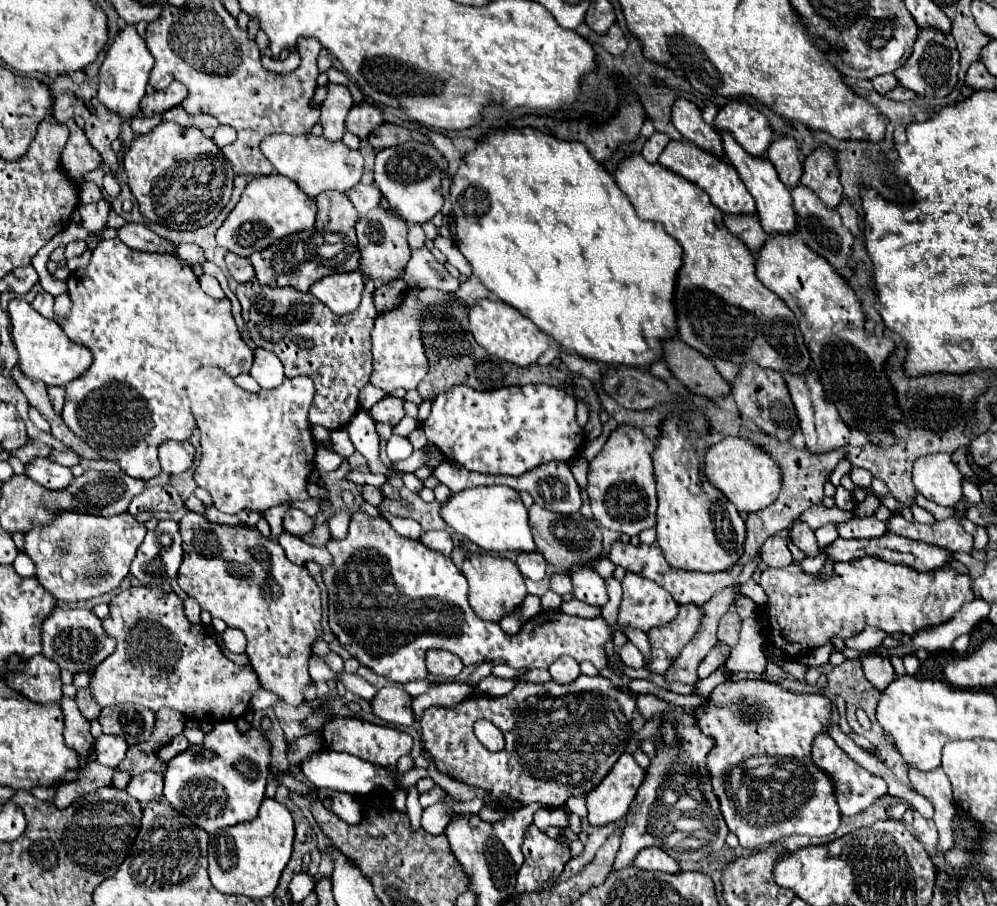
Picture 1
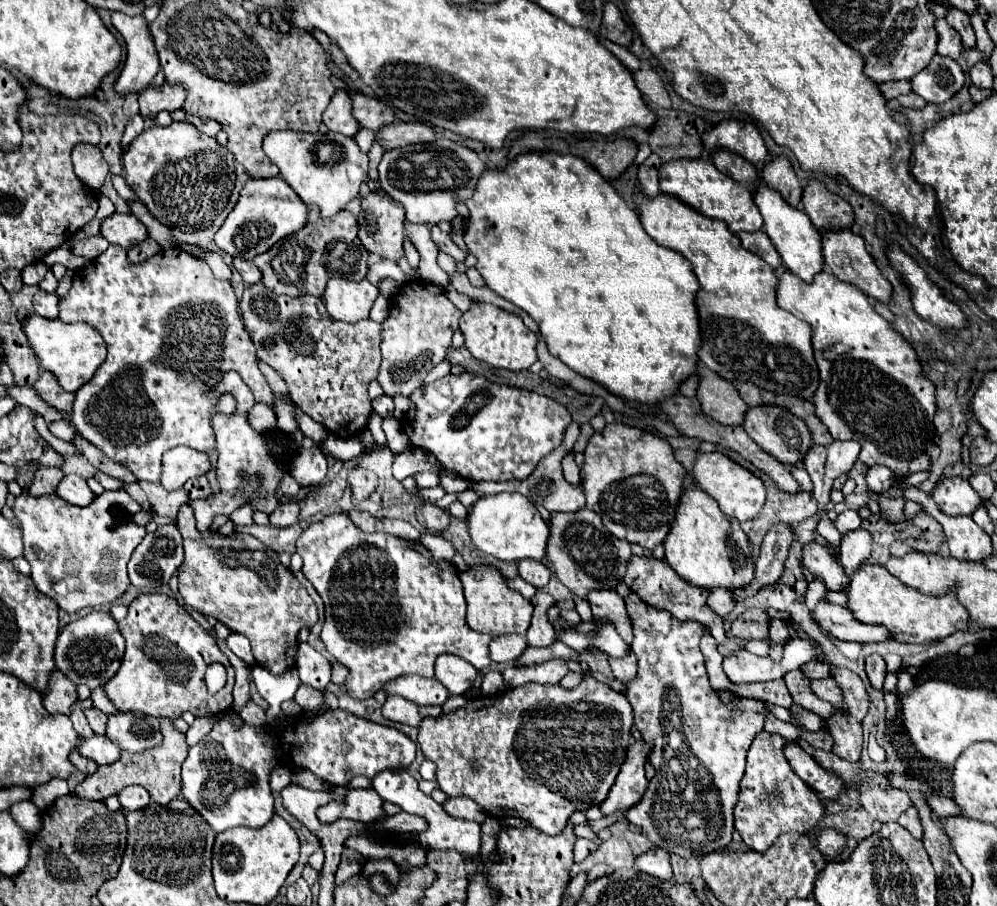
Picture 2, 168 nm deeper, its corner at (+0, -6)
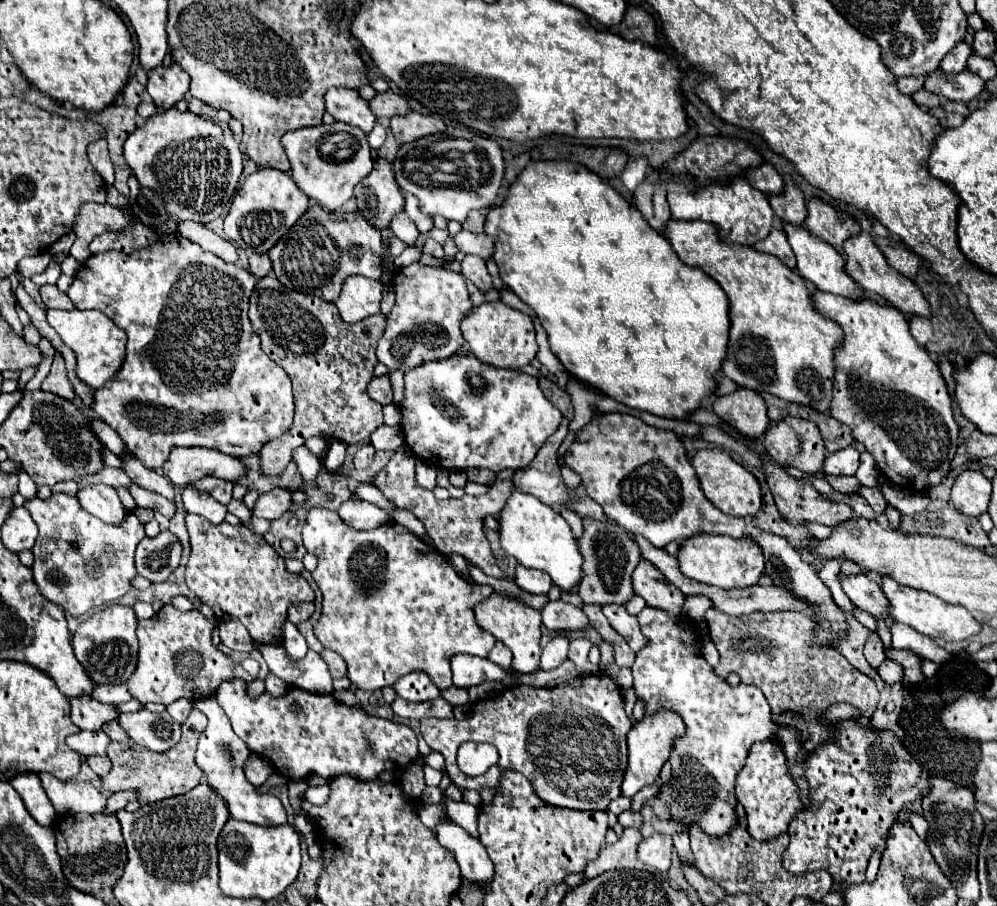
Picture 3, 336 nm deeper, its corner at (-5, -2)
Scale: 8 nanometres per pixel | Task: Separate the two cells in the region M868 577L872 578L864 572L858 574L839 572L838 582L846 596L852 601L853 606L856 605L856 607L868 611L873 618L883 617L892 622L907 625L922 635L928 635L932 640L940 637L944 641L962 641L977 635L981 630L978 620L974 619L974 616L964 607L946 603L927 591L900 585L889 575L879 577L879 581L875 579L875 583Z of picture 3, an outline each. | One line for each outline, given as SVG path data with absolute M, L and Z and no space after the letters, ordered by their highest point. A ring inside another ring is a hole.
M838 573L838 582L842 586L842 590L846 596L850 598L853 606L860 607L864 611L868 611L873 618L887 618L889 604L886 596L880 588L879 581L875 579L870 581L868 573L844 574Z
M889 575L879 577L879 584L889 604L887 619L892 622L912 627L918 633L928 635L932 640L940 637L944 641L962 641L977 635L981 630L978 620L974 619L974 616L964 607L946 603L946 601L942 601L932 593L927 593L927 591L900 585L895 579L891 579Z

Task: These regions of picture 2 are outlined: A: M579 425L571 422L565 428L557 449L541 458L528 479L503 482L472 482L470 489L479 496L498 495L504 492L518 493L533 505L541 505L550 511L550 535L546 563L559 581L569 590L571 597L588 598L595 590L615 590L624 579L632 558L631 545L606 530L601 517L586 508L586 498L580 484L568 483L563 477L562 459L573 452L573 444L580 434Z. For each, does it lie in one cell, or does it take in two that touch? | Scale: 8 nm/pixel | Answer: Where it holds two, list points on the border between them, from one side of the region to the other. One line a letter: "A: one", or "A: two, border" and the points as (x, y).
A: two, border (585, 508), (583, 507), (573, 512), (551, 513)

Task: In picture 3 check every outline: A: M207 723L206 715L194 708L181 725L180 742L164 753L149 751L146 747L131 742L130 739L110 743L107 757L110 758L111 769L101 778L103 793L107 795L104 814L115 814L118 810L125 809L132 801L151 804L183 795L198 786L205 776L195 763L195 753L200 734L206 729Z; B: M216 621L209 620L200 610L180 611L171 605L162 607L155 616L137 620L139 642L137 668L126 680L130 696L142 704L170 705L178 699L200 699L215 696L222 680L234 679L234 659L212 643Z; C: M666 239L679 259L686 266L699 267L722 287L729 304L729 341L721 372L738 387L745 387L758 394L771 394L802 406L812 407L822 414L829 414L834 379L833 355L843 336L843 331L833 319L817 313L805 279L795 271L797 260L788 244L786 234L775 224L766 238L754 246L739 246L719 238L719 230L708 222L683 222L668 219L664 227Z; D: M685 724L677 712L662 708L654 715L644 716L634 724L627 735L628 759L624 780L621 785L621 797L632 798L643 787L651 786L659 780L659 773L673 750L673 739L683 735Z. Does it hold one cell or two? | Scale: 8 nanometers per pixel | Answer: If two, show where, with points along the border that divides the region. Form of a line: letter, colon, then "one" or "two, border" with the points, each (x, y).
A: two, border (107, 795), (119, 790), (135, 789), (138, 792), (139, 800)
B: one
C: two, border (752, 248), (775, 256), (794, 270)
D: one

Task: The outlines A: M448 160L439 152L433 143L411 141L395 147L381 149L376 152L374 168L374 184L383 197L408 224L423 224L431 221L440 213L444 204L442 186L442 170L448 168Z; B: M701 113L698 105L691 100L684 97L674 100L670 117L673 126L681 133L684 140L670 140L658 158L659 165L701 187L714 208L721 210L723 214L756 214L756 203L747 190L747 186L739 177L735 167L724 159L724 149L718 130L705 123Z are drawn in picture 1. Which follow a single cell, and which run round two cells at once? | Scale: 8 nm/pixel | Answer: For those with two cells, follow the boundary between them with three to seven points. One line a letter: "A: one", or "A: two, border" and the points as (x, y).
A: one
B: two, border (684, 140), (689, 140), (708, 152), (723, 158)

